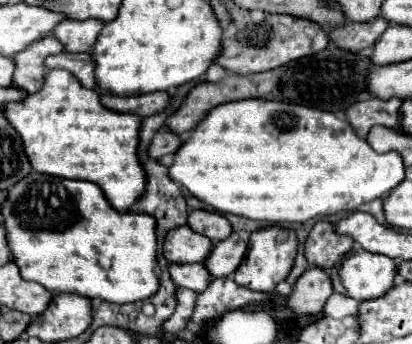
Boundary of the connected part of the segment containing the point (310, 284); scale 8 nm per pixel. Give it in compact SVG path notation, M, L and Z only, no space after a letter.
M312 267L300 275L292 293L286 299L286 307L296 315L318 315L332 295L332 281L324 269Z

